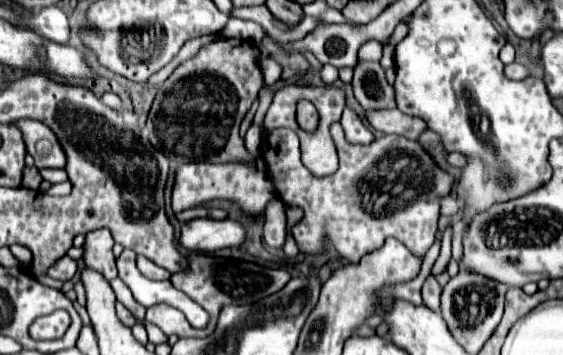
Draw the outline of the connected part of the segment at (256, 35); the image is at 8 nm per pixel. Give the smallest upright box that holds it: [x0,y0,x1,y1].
[217,18,265,42]

